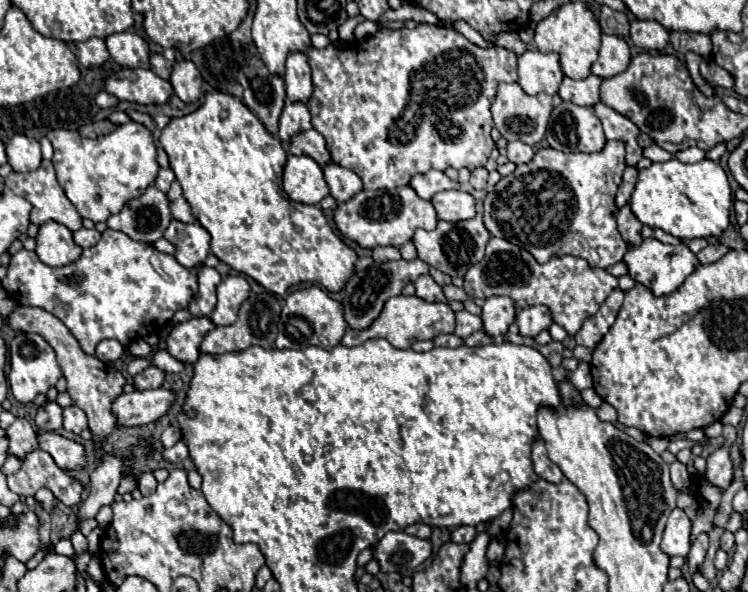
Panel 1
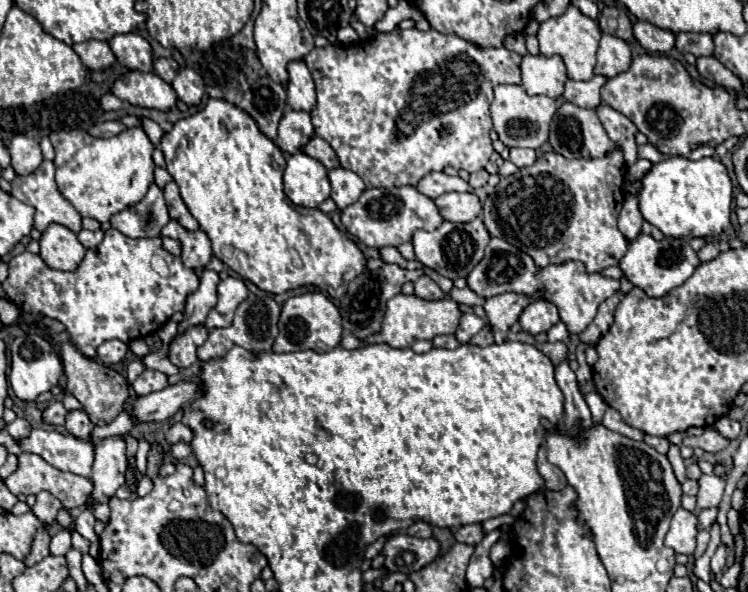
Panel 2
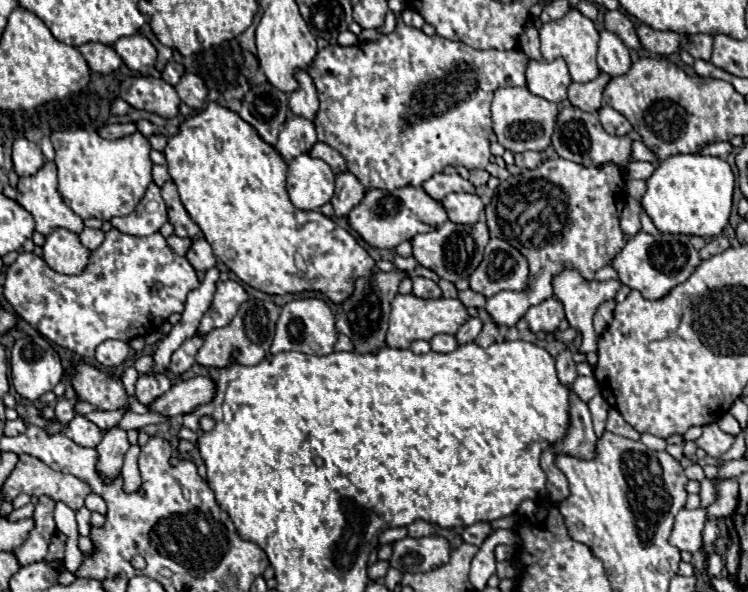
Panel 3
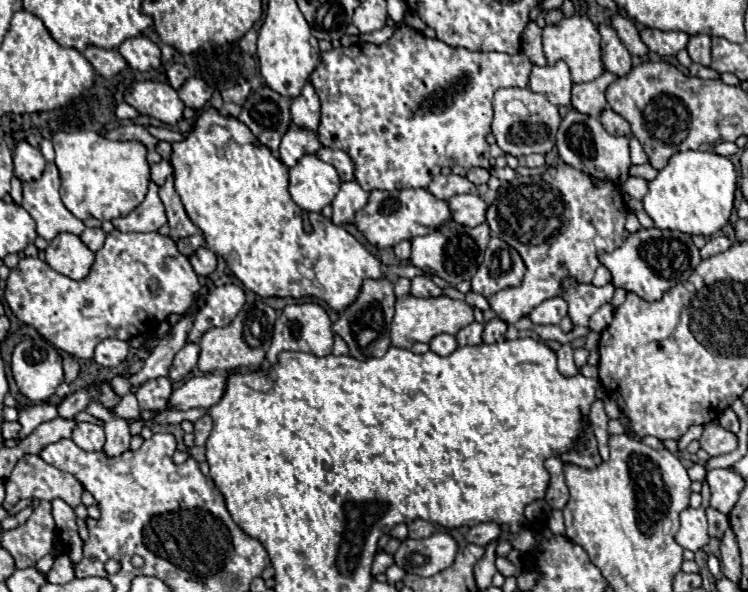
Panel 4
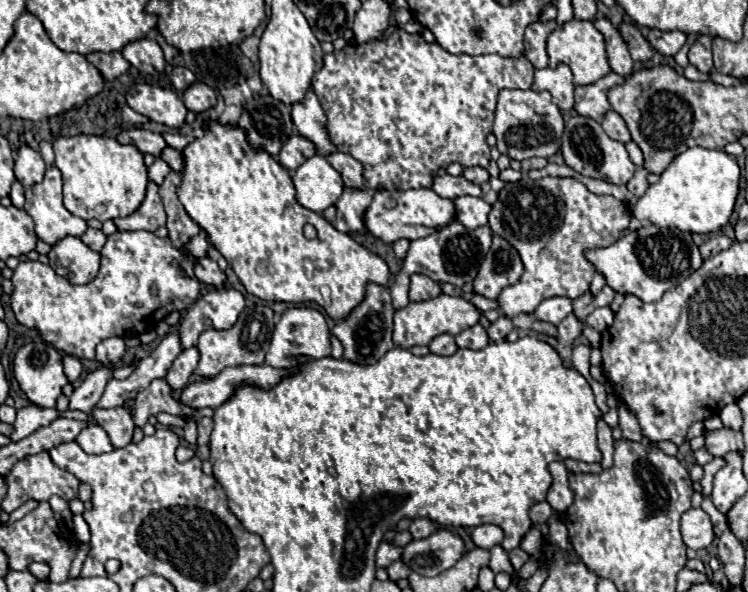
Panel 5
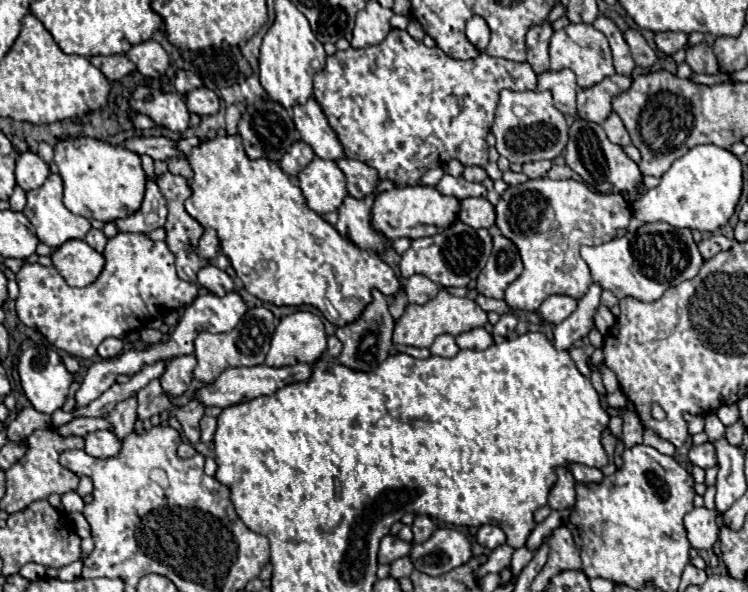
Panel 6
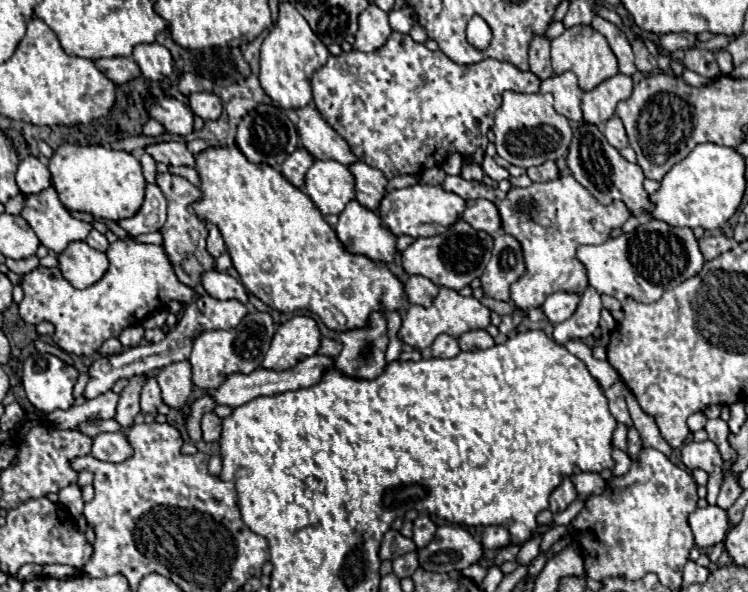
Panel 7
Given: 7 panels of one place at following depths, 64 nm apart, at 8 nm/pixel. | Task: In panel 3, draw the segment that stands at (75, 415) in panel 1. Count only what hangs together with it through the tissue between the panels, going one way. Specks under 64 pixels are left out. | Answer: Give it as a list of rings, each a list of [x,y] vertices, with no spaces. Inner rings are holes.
[[[76,414],[72,422],[68,422],[64,434],[68,438],[72,438],[78,446],[84,446],[84,448],[96,448],[100,444],[100,440],[104,438],[104,432],[80,414]]]

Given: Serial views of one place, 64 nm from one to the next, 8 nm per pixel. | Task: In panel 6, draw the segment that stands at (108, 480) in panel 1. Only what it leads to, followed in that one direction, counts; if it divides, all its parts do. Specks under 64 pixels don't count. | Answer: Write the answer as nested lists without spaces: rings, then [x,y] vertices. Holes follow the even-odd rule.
[[[130,396],[128,400],[122,400],[120,404],[116,404],[116,408],[106,416],[112,422],[112,430],[116,432],[116,436],[120,440],[124,440],[132,430],[134,430],[134,422],[136,422],[136,396]]]

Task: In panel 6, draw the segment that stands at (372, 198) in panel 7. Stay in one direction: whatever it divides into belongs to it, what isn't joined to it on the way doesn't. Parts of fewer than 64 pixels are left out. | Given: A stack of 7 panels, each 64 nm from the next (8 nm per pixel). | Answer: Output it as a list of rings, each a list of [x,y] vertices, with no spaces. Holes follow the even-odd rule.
[[[342,158],[336,164],[342,168],[342,172],[348,178],[348,192],[358,200],[364,200],[364,196],[370,196],[376,190],[376,186],[380,184],[376,170],[368,168],[368,164],[360,162],[360,160]]]

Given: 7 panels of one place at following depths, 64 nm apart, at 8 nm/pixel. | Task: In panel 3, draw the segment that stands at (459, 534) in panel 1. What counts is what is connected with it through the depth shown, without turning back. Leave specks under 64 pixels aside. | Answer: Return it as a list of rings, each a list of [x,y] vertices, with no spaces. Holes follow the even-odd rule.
[[[478,522],[478,524],[468,526],[468,528],[462,532],[462,540],[468,542],[468,544],[480,546],[490,534],[492,534],[492,526],[490,526],[488,522]]]

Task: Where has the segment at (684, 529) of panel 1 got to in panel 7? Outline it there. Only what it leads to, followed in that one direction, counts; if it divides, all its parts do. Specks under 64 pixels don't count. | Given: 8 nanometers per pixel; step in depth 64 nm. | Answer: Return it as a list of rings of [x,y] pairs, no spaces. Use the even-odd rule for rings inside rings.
[[[720,506],[698,508],[688,518],[690,528],[694,532],[694,540],[702,548],[710,548],[718,542],[724,542],[728,532],[732,532],[732,524],[728,520],[728,512]]]

